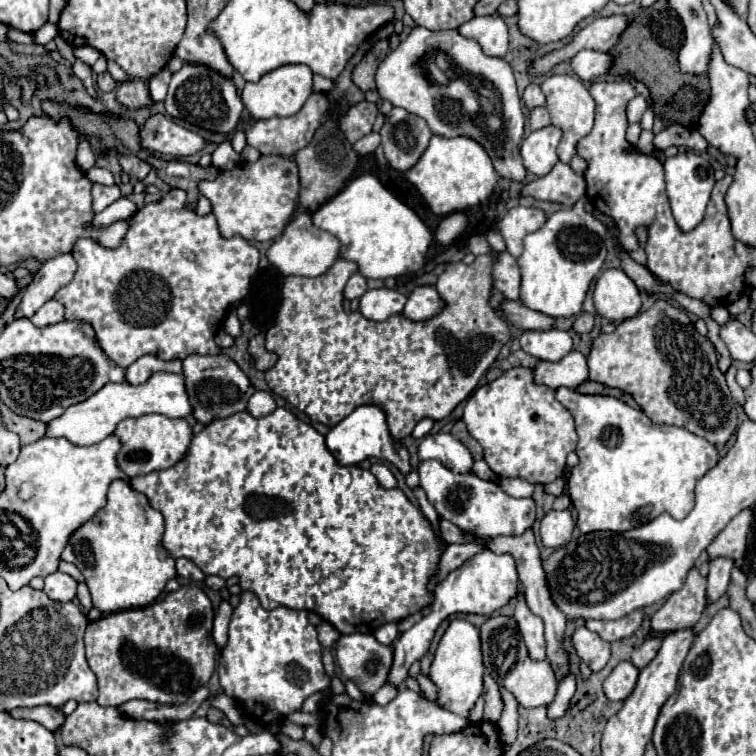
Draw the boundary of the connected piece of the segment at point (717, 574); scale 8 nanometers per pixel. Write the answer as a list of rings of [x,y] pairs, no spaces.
[[[718,556],[710,560],[710,572],[708,572],[708,600],[718,600],[722,594],[726,594],[728,582],[730,582],[730,570],[734,566],[732,558]]]

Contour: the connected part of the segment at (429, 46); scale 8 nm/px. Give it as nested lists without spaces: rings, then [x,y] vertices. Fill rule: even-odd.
[[[416,26],[416,28],[408,34],[408,38],[400,42],[400,46],[398,46],[394,52],[390,52],[390,54],[384,58],[384,62],[380,64],[380,68],[378,68],[378,72],[376,72],[376,88],[378,88],[380,98],[382,98],[382,100],[390,100],[394,106],[400,106],[400,108],[408,110],[410,114],[416,114],[416,116],[424,118],[424,120],[428,122],[428,126],[430,126],[430,130],[432,130],[434,134],[440,134],[440,136],[446,136],[446,138],[452,138],[452,136],[470,136],[470,138],[474,138],[476,142],[480,142],[480,144],[486,148],[486,152],[490,154],[490,158],[492,158],[492,162],[494,162],[494,168],[496,168],[496,172],[498,172],[500,176],[506,176],[506,178],[510,178],[510,180],[518,180],[518,182],[522,182],[522,180],[524,180],[524,176],[526,176],[526,168],[522,166],[520,152],[518,152],[518,144],[520,144],[520,140],[522,140],[522,136],[524,136],[524,134],[522,134],[524,114],[522,114],[520,96],[518,96],[518,90],[516,90],[516,80],[514,80],[514,74],[512,74],[512,68],[508,66],[508,62],[504,62],[502,58],[486,56],[486,54],[482,52],[482,48],[480,48],[480,44],[478,44],[476,40],[464,38],[462,34],[458,34],[458,30],[438,30],[438,32],[434,32],[434,30],[428,30],[428,28],[422,28],[422,26]],[[394,52],[426,52],[426,54],[412,56],[412,58],[408,58],[408,56],[406,56],[406,60],[404,60],[404,62],[400,62],[400,60],[398,60],[398,70],[396,70],[396,74],[394,74]],[[494,114],[500,118],[500,122],[498,122],[500,126],[496,126],[496,128],[490,124],[490,116],[494,116]]]

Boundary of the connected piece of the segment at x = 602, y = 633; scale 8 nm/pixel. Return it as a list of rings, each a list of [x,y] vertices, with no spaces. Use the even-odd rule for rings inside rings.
[[[634,610],[628,616],[620,618],[620,620],[612,620],[612,622],[604,622],[604,620],[586,620],[584,626],[592,632],[596,632],[602,640],[606,642],[616,642],[622,640],[626,636],[632,636],[640,624],[644,620],[644,612],[642,610]]]

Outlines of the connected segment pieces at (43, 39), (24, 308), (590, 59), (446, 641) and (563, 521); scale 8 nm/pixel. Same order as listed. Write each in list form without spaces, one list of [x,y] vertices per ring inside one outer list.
[[[46,22],[40,30],[34,32],[34,42],[40,44],[40,46],[46,46],[50,40],[54,40],[58,36],[58,26],[56,24],[50,24]]]
[[[60,254],[44,262],[42,268],[36,272],[34,280],[28,284],[22,304],[16,310],[16,318],[30,318],[46,300],[54,298],[54,292],[58,292],[58,288],[66,286],[74,278],[76,270],[78,264],[72,254]]]
[[[580,50],[572,58],[572,70],[578,78],[586,82],[594,82],[598,76],[606,74],[612,66],[612,54],[598,52],[598,50]]]
[[[456,618],[446,628],[436,648],[436,656],[430,668],[430,680],[438,686],[438,706],[454,714],[468,716],[470,708],[482,694],[482,676],[484,676],[484,666],[482,666],[482,656],[480,656],[478,628],[470,624],[468,620]]]
[[[552,510],[540,522],[542,544],[548,548],[560,548],[570,542],[572,530],[574,530],[574,520],[570,510],[562,510],[562,512]]]

